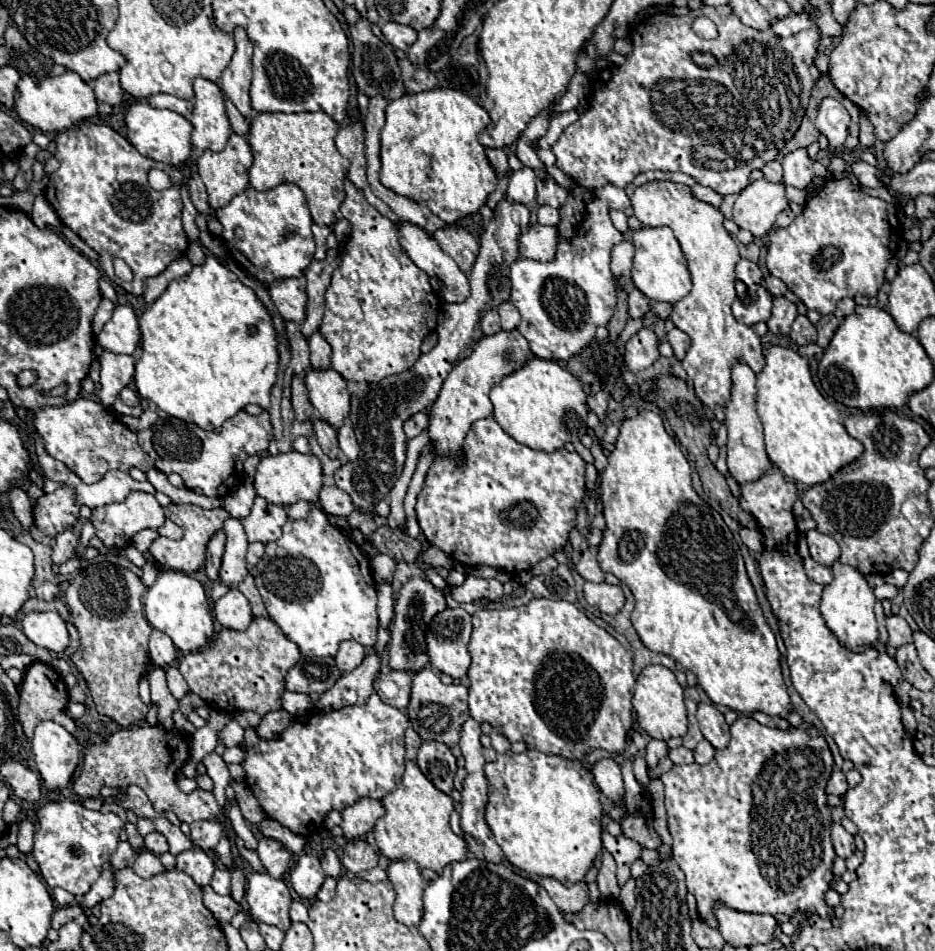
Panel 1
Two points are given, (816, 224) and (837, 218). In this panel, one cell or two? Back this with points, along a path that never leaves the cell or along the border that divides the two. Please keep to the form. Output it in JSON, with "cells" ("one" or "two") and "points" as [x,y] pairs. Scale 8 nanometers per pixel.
{"cells":"one","points":[[827,216]]}

